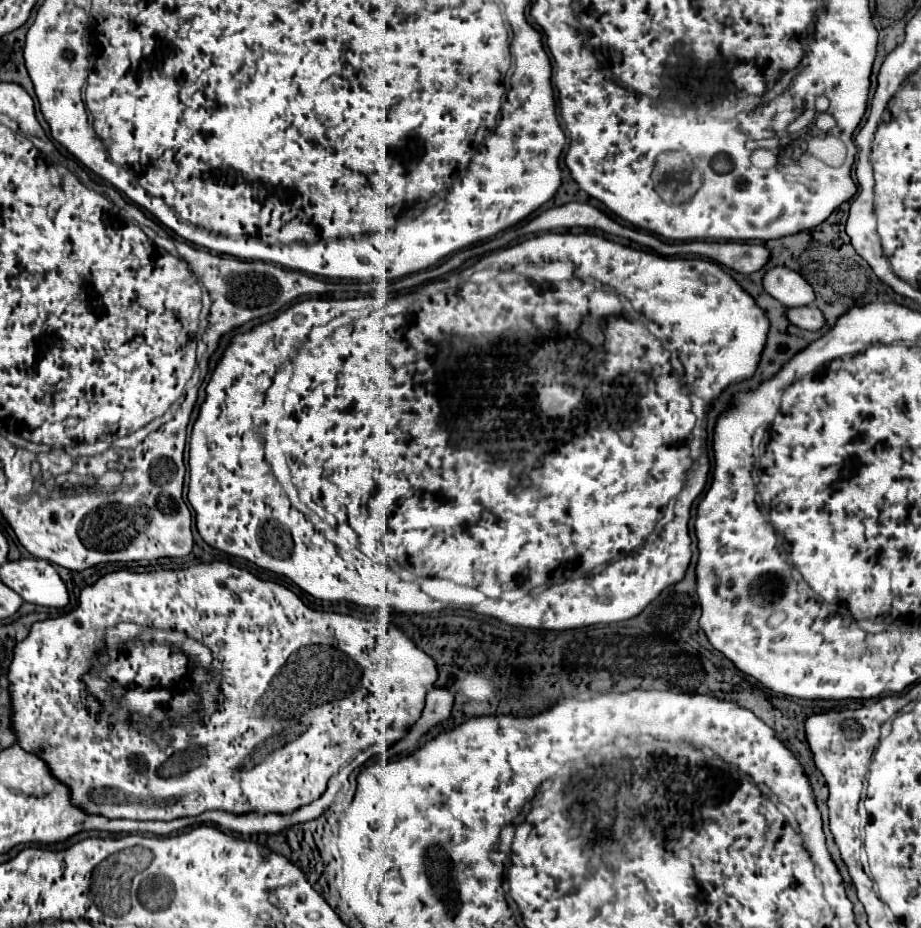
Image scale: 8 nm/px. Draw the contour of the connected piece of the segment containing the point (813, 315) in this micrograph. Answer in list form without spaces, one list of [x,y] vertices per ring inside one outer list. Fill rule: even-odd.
[[[809,305],[809,307],[795,307],[795,309],[789,309],[787,313],[789,321],[801,329],[807,329],[807,331],[819,331],[823,325],[825,325],[825,315],[821,313],[821,309],[817,309],[815,305]]]

